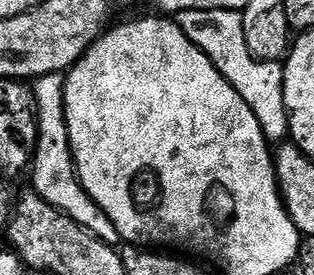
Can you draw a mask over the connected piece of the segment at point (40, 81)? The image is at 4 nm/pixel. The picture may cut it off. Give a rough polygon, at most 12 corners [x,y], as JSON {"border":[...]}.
{"border":[[62,75],[38,77],[33,188],[115,246],[117,230],[89,199],[67,145]]}

